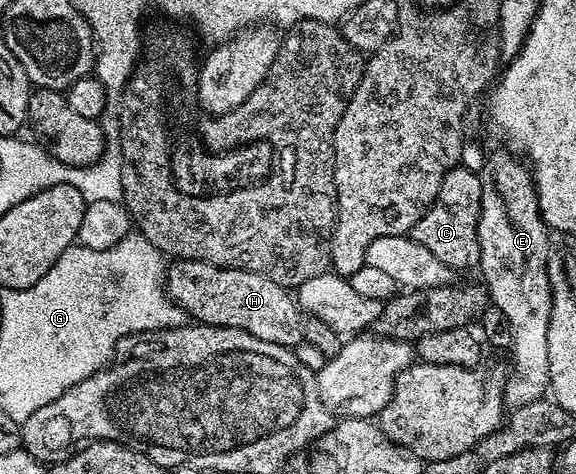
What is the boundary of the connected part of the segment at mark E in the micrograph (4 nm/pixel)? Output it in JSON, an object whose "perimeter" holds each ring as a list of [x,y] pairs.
{"perimeter":[[[503,152],[492,154],[482,169],[481,187],[483,200],[479,222],[480,277],[487,286],[492,305],[502,309],[512,326],[510,346],[515,366],[515,378],[505,384],[504,398],[510,409],[517,409],[544,397],[548,391],[547,328],[549,328],[552,296],[548,280],[548,259],[553,253],[551,232],[538,208],[536,183],[530,169],[515,158]]]}

